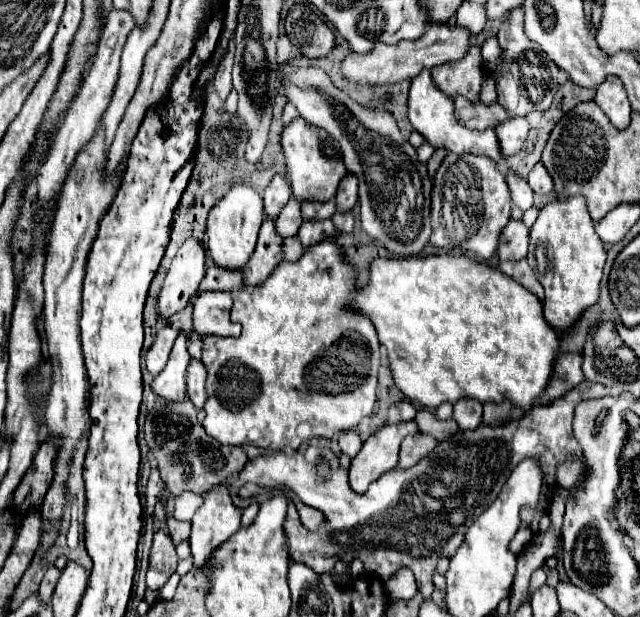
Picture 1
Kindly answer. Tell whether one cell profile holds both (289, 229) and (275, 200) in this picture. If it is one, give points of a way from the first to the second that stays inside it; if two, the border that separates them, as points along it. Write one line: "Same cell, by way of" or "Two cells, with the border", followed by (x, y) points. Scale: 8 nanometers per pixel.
Two cells, with the border (275, 219), (277, 219), (277, 216), (281, 213), (281, 210), (286, 206), (286, 203), (292, 197)

